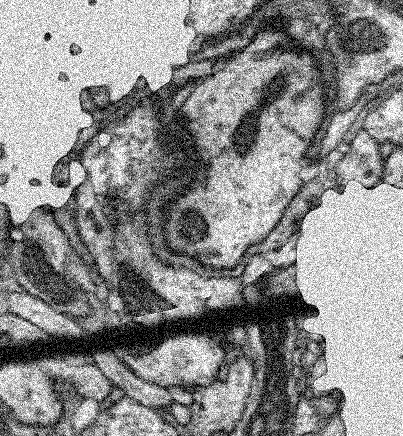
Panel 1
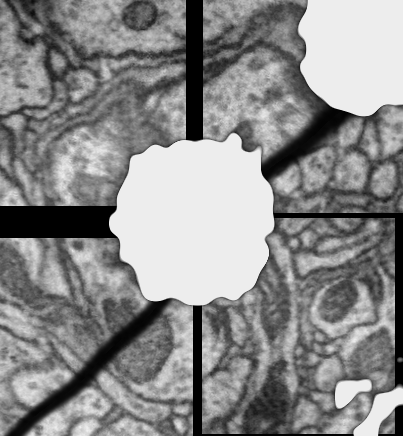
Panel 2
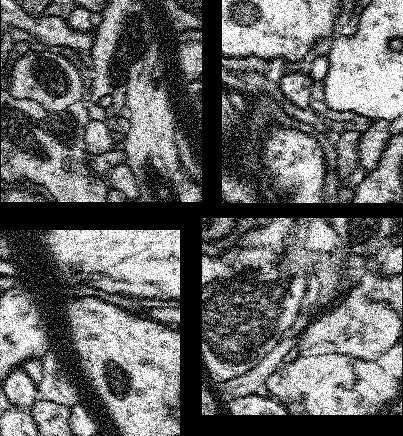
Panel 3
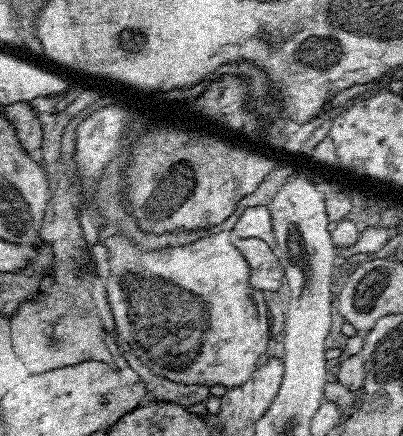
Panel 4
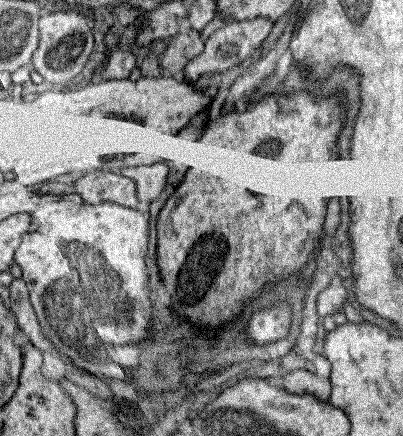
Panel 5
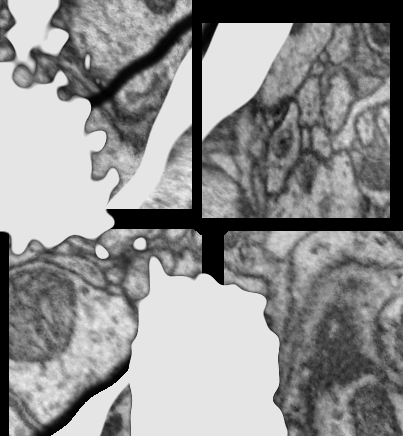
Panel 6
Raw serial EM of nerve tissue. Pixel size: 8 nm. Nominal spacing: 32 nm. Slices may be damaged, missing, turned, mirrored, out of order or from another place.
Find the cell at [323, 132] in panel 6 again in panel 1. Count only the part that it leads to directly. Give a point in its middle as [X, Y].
[395, 171]

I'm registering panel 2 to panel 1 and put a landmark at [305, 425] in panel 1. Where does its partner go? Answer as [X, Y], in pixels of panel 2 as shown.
[307, 417]

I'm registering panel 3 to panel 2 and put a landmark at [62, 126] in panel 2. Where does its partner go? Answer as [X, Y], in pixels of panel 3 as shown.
[316, 128]

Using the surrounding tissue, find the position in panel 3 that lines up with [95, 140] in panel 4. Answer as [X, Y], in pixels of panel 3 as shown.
[301, 164]

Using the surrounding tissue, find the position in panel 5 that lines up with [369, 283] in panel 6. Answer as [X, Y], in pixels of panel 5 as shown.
[117, 406]

